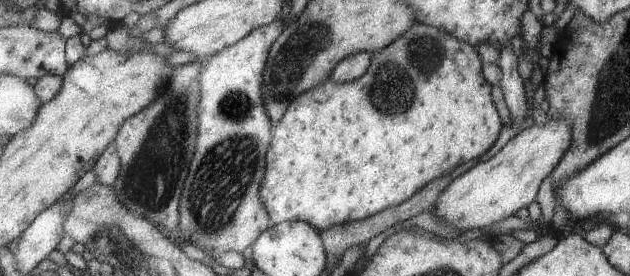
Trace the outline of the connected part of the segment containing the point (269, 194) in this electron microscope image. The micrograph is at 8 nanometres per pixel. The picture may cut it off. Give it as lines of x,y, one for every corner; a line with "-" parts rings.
416,21
415,25
403,33
399,39
395,39
388,47
371,55
367,73
359,79
341,85
334,85
328,80
297,95
289,103
284,118
280,122
274,123
276,132
269,147
268,170
265,171
264,183
260,191
265,208
272,216
273,224
300,220
309,223
317,231
326,231
337,223
360,221
408,201
433,179
439,179
443,175
456,174
473,159
481,158
495,145
504,127
492,97
492,86
483,77
483,63
476,47
456,39
441,29

